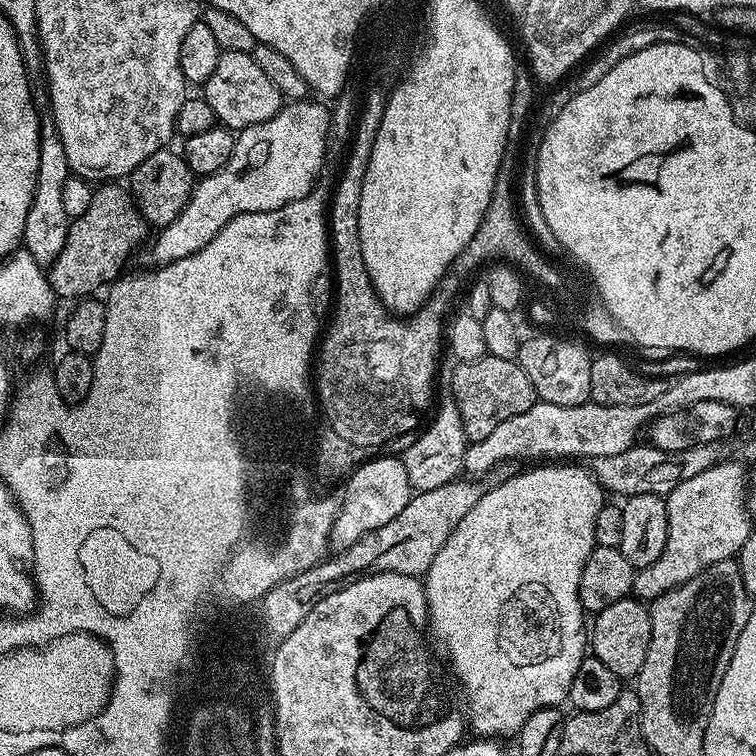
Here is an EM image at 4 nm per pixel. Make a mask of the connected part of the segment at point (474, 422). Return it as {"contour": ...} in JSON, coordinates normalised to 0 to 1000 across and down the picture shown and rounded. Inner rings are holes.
{"contour":[[[642,468],[638,474],[616,476],[602,484],[595,522],[604,532],[619,585],[646,578],[661,560],[669,558],[669,553],[680,553],[680,548],[696,548],[696,542],[710,533],[706,511],[701,511],[696,489],[690,489],[683,476]]]}

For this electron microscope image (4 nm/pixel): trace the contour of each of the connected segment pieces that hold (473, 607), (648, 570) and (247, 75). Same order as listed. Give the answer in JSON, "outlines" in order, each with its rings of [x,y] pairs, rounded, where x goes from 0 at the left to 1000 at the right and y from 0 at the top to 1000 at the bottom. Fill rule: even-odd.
{"outlines":[[[[730,611],[726,619],[704,619],[700,624],[688,624],[673,635],[663,638],[657,646],[647,644],[640,657],[606,690],[606,696],[590,712],[590,722],[579,728],[574,743],[566,750],[558,771],[566,792],[566,823],[570,835],[582,840],[587,857],[593,861],[593,873],[614,909],[612,925],[616,927],[616,952],[631,975],[668,976],[681,975],[688,962],[713,937],[733,937],[745,933],[751,923],[754,902],[759,902],[759,892],[765,892],[765,881],[770,881],[772,869],[780,857],[780,836],[775,829],[775,811],[767,795],[767,766],[770,749],[775,749],[775,738],[780,738],[783,726],[790,724],[786,712],[786,685],[791,685],[791,675],[802,664],[799,646],[782,627],[776,618],[761,619],[757,611]]],[[[954,611],[939,622],[929,622],[929,627],[902,638],[882,656],[881,728],[876,728],[870,743],[860,743],[860,749],[843,755],[835,780],[840,792],[853,796],[868,794],[929,754],[967,742],[978,731],[997,701],[997,688],[989,681],[985,615],[963,612]]],[[[296,69],[288,87],[283,87],[283,98],[267,114],[267,131],[283,146],[287,160],[295,168],[308,172],[329,169],[341,161],[352,161],[362,156],[362,151],[373,142],[369,119],[347,98],[341,82],[327,69]]]]}

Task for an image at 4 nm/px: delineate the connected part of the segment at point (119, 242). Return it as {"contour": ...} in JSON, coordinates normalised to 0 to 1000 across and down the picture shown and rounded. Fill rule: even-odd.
{"contour":[[[138,241],[134,249],[128,247],[119,262],[119,272],[114,283],[99,287],[90,298],[87,310],[87,325],[82,325],[82,336],[71,341],[71,347],[62,356],[61,364],[70,388],[79,392],[101,392],[95,394],[111,394],[126,381],[147,377],[160,364],[164,348],[175,339],[175,332],[190,317],[190,311],[198,306],[198,298],[190,290],[190,284],[180,276],[180,269],[175,265],[173,253],[168,247],[157,249],[157,242]]]}

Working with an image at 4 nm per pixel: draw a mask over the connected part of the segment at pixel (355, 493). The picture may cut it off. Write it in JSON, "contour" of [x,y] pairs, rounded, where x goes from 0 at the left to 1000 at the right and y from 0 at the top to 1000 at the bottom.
{"contour":[[[499,602],[470,620],[459,631],[460,642],[455,646],[455,656],[450,661],[450,679],[444,681],[442,696],[437,701],[435,721],[440,726],[454,728],[468,722],[474,712],[489,706],[489,701],[500,701],[500,696],[511,696],[516,685],[521,685],[542,664],[548,647],[538,632],[533,607],[519,603]]]}

